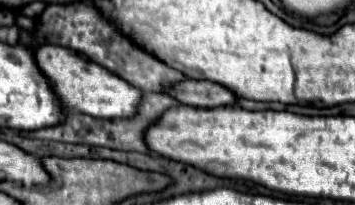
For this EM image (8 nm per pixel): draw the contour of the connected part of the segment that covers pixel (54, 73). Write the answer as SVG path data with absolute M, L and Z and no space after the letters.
M41 45L35 51L35 59L43 73L53 81L55 93L67 109L77 109L99 119L133 119L139 113L141 97L145 93L115 73L109 73L105 67L89 61L89 57L73 53L73 49L65 49L61 45Z

